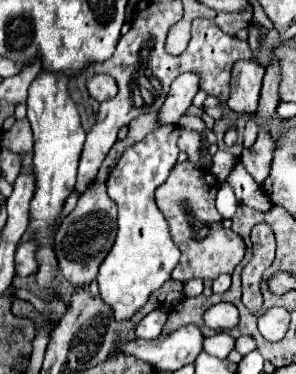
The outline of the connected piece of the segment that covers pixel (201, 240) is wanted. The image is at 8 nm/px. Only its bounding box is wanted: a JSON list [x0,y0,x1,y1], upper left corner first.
[156,160,246,282]

